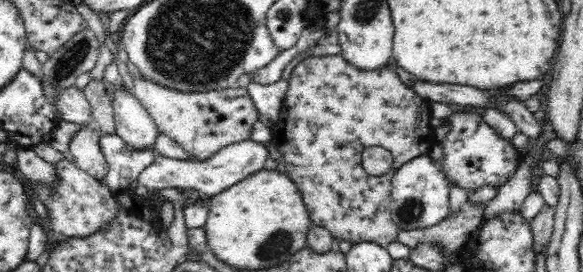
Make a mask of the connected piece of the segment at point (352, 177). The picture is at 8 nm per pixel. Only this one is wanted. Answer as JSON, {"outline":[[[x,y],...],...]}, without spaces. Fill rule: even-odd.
{"outline":[[[341,55],[303,56],[292,66],[286,76],[289,86],[271,138],[275,148],[283,155],[286,175],[301,191],[313,224],[325,227],[341,241],[353,244],[374,242],[387,247],[396,241],[399,232],[390,215],[393,175],[405,162],[431,152],[431,147],[437,143],[431,127],[431,103],[403,84],[390,67],[361,71]],[[371,146],[382,146],[392,154],[392,166],[383,176],[371,176],[363,168],[363,151]]]}

